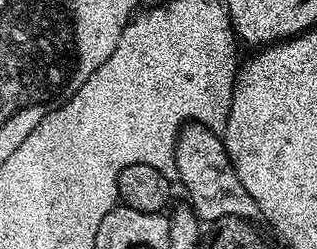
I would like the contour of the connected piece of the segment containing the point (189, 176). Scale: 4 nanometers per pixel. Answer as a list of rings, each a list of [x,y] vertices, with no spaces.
[[[186,124],[177,137],[172,167],[177,167],[177,176],[181,179],[181,184],[193,199],[191,207],[198,220],[212,222],[219,218],[238,216],[250,222],[256,221],[261,214],[259,206],[255,206],[255,198],[251,198],[243,182],[239,182],[239,174],[235,174],[233,163],[229,161],[224,139],[218,133],[216,136],[213,130],[208,124]]]

